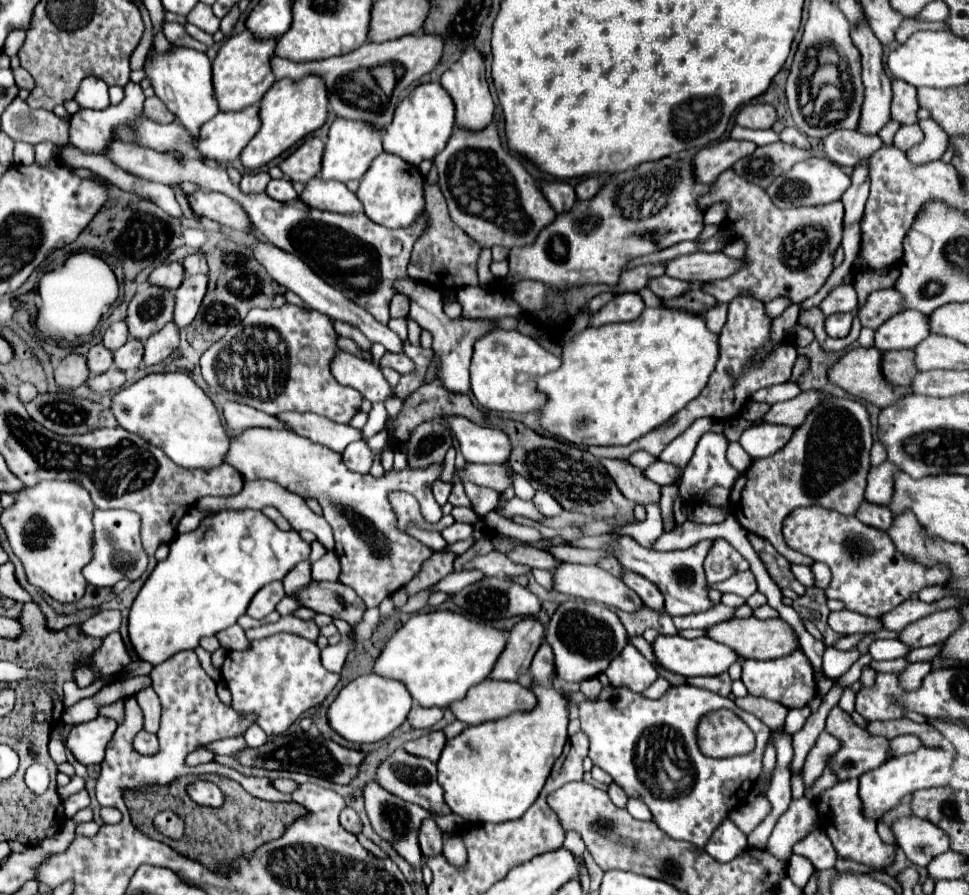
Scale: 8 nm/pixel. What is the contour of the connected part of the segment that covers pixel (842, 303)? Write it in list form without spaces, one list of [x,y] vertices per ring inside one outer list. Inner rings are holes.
[[[840,284],[828,292],[828,296],[818,304],[824,316],[836,312],[854,312],[858,306],[858,296],[852,284]]]

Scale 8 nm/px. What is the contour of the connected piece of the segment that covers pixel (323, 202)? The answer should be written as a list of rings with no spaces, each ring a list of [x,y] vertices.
[[[314,178],[308,180],[304,184],[304,192],[300,194],[300,198],[312,206],[312,208],[320,208],[320,210],[330,210],[330,212],[362,212],[362,204],[360,200],[338,180],[322,180],[322,178]]]

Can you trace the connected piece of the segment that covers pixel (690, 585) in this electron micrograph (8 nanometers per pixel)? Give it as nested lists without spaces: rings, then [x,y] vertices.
[[[620,536],[618,540],[610,542],[604,546],[604,550],[612,552],[614,558],[626,568],[632,570],[652,584],[658,586],[666,600],[666,612],[670,616],[682,616],[682,614],[692,614],[692,612],[704,612],[712,608],[712,602],[708,600],[708,590],[706,590],[706,580],[704,580],[704,568],[702,562],[712,548],[712,540],[702,540],[696,546],[688,550],[674,550],[674,552],[656,552],[656,550],[646,550],[642,548],[632,536]]]

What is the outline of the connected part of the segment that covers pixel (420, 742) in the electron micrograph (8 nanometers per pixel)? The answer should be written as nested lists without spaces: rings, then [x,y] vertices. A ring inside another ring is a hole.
[[[430,732],[426,736],[420,736],[416,740],[406,742],[404,750],[410,752],[410,754],[416,754],[416,756],[422,756],[422,758],[428,758],[428,760],[436,762],[444,744],[446,744],[446,738],[444,738],[442,732]]]

